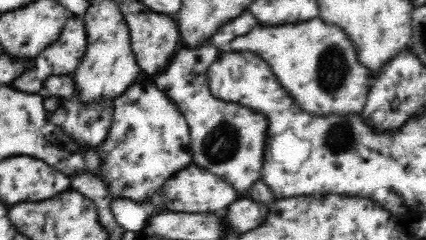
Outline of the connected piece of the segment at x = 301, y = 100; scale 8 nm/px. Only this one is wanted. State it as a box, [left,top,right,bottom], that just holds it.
[227,16,373,114]

